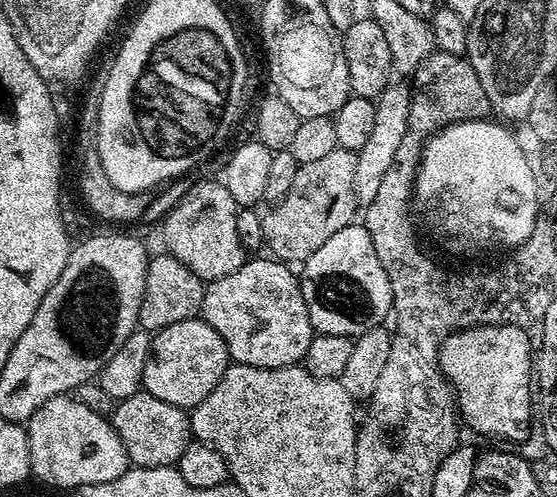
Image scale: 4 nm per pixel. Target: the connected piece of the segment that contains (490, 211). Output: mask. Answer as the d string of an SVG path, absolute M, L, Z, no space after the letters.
M485 119L482 121L457 121L454 125L447 125L439 133L432 134L428 138L421 154L420 167L416 170L416 184L414 186L414 201L418 206L418 213L424 216L424 221L437 233L438 236L453 237L456 245L460 249L484 249L487 245L512 245L518 247L534 231L536 222L541 216L540 213L540 185L536 182L537 170L532 170L532 165L528 162L528 157L524 154L522 146L516 142L516 137L511 133L507 124L499 120Z

